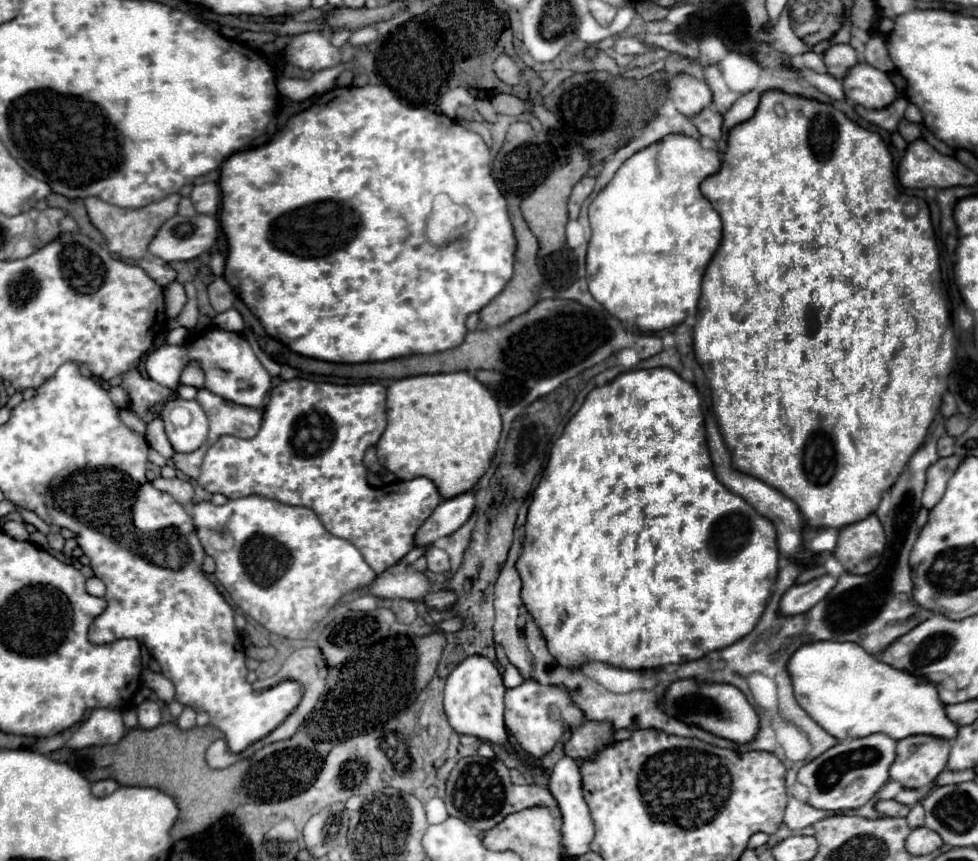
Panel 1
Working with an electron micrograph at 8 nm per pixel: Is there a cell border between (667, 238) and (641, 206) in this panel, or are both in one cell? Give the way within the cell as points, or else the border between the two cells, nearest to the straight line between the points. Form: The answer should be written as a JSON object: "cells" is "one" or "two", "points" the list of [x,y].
{"cells":"one","points":[[654,229]]}

